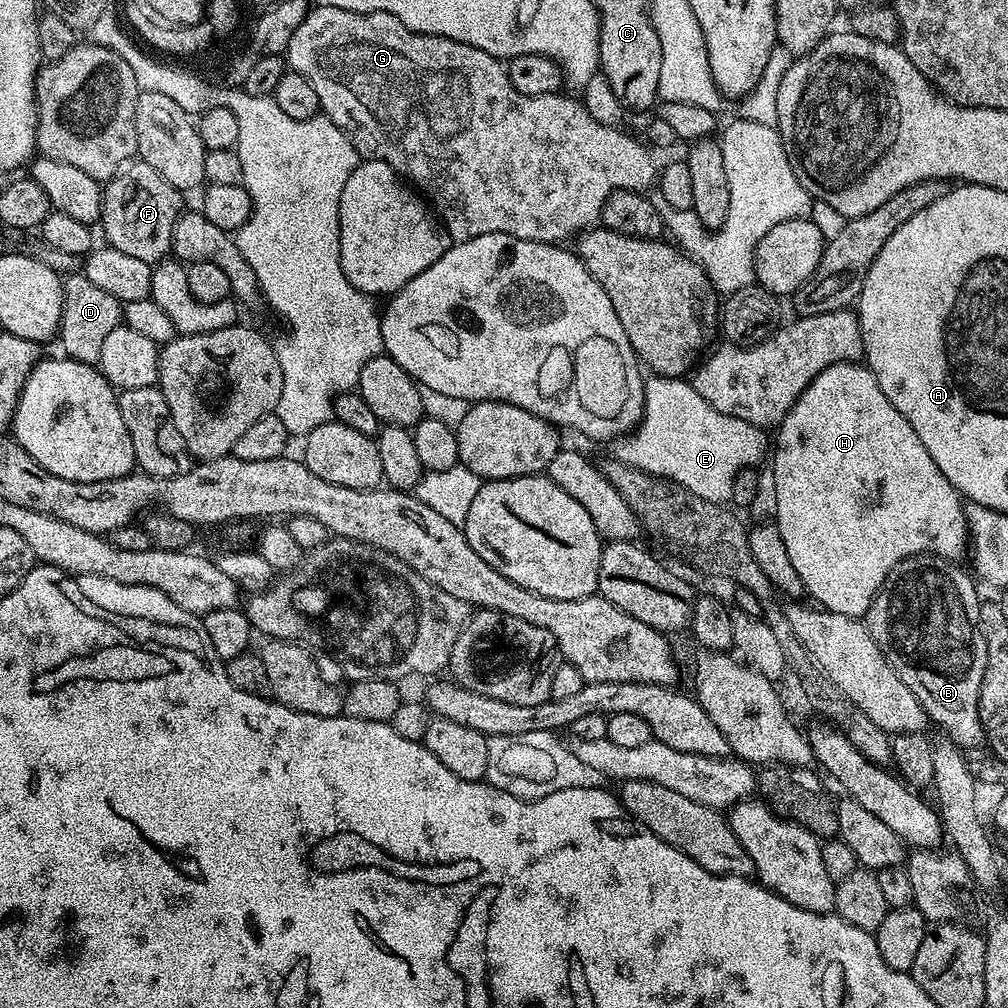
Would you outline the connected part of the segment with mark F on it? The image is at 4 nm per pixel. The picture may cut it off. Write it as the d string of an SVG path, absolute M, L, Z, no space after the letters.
M142 159L125 164L111 180L103 185L103 189L104 201L98 224L99 227L104 227L104 236L108 239L105 241L111 247L122 250L122 254L130 254L133 258L138 258L141 262L153 266L159 265L159 260L164 255L167 257L172 250L174 226L182 211L180 191L174 186L170 186L170 182L166 182L162 178L162 174L158 174L158 170L154 170L154 166L150 166Z

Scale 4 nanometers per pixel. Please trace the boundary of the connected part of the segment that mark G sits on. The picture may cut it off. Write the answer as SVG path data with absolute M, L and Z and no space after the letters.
M338 6L313 7L306 14L302 26L294 30L294 38L290 38L286 49L286 64L291 71L302 74L302 78L306 78L310 86L314 86L314 94L318 94L320 112L347 134L348 141L356 148L356 153L364 160L386 162L409 185L419 189L426 197L427 203L434 209L444 229L456 242L478 238L482 234L510 234L519 240L537 240L543 244L564 242L567 236L575 237L577 234L583 234L599 221L602 206L606 206L610 194L643 193L657 183L658 164L652 161L653 153L643 143L640 145L634 137L627 136L624 130L602 126L602 122L594 122L594 118L590 118L590 114L579 99L571 100L570 97L564 96L565 94L551 96L518 94L518 90L514 90L510 82L507 67L497 57L486 54L486 50L466 46L457 40L410 30L402 26L402 22L394 18L394 14L351 12L338 10Z

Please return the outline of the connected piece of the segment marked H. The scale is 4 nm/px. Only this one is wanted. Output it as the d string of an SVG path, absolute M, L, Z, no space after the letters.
M863 363L835 364L822 370L822 374L815 376L806 386L806 390L802 390L802 394L778 426L776 434L774 451L771 453L772 464L770 464L770 471L774 474L774 482L778 490L778 514L774 523L782 534L782 542L786 542L786 551L790 553L790 563L794 565L794 570L798 570L798 578L802 578L805 593L809 597L812 595L811 599L821 609L857 618L867 617L868 607L872 605L876 591L883 586L884 579L892 573L892 568L899 560L911 561L913 557L927 555L940 556L943 560L953 562L960 562L963 556L965 559L970 548L970 529L964 513L965 501L960 493L949 485L946 474L942 474L938 466L934 466L934 458L930 458L926 446L922 446L922 438L914 434L914 426L910 426L910 422L906 422L906 418L898 414L890 398L882 394L874 374Z

